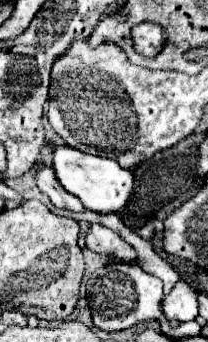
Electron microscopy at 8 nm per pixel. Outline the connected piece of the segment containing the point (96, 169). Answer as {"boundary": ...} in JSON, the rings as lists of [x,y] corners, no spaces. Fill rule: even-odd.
{"boundary":[[[68,145],[56,147],[54,149],[54,161],[52,169],[56,173],[56,179],[60,185],[78,197],[82,205],[88,211],[98,211],[98,213],[118,213],[126,207],[128,197],[132,195],[132,185],[134,185],[134,175],[128,169],[122,169],[118,161],[106,159],[106,157],[94,157],[86,155],[78,149],[72,149]]]}

